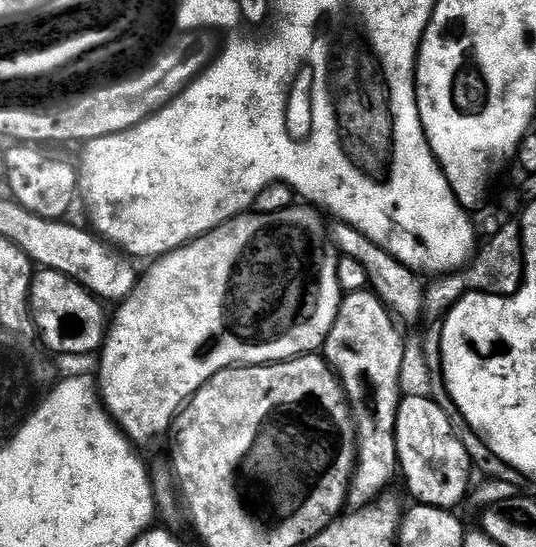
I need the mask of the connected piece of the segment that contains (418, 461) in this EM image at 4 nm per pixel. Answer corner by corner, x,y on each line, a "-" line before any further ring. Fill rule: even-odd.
408,395
401,400
400,406
396,408
396,450
400,456
399,472
402,474
402,481
404,477
409,491
412,492
411,500
434,508
455,510
455,505
468,493
468,480
472,477
472,471
474,472
474,464
456,429
451,426
446,411
438,407
438,403
430,396

